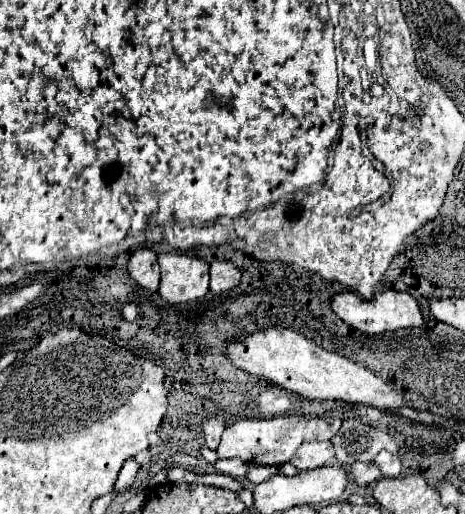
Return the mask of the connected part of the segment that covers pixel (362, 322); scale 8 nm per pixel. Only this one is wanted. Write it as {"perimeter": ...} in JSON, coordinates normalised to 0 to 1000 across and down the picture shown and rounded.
{"perimeter":[[[847,562],[817,566],[796,586],[774,582],[766,570],[735,566],[735,570],[714,574],[714,601],[735,625],[757,632],[761,640],[778,648],[800,648],[800,652],[822,652],[830,644],[852,644],[869,636],[908,636],[912,628],[895,582],[873,566],[847,566]]]}

